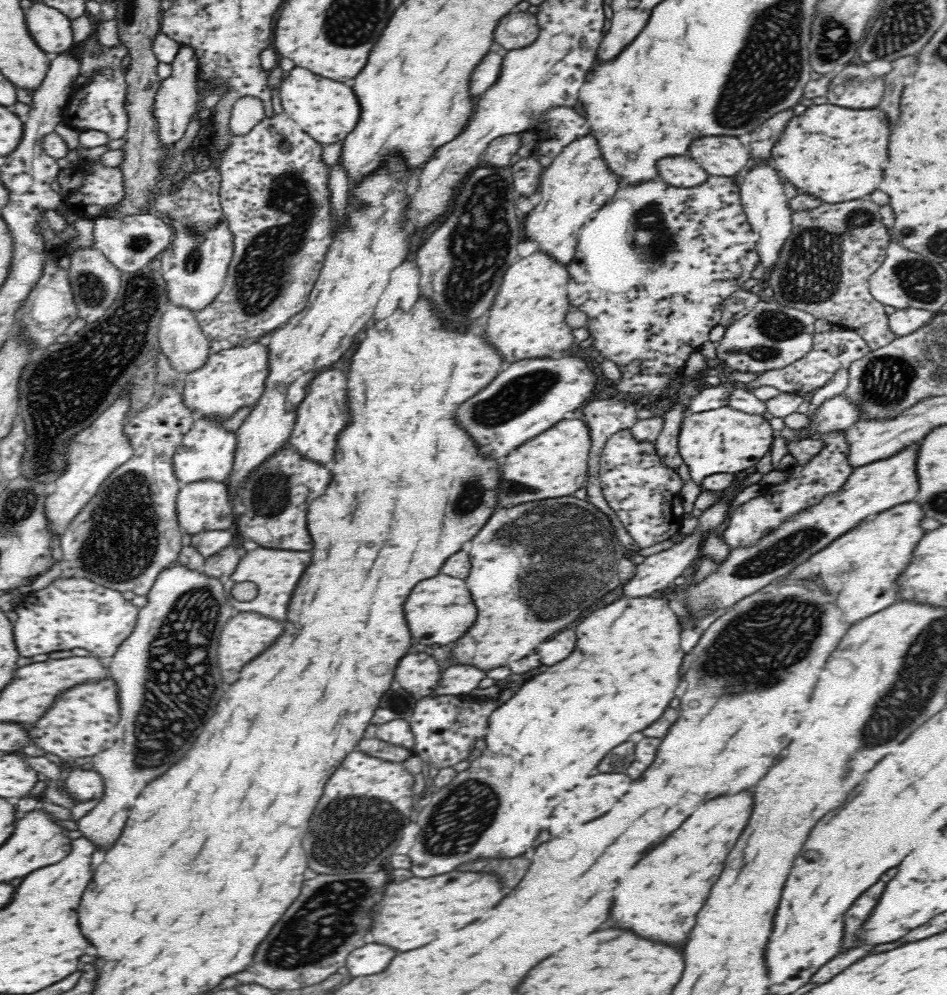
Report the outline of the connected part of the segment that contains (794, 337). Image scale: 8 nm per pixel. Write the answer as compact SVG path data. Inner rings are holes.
M758 301L746 316L726 327L722 339L714 342L716 358L736 372L760 374L784 368L812 350L814 322L814 316L798 308L788 308L776 301Z

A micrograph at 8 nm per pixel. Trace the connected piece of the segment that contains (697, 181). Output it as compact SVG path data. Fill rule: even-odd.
M666 156L658 160L660 178L678 188L693 188L706 182L708 174L688 156Z

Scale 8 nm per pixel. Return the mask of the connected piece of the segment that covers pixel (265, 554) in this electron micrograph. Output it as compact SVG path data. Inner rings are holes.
M256 548L256 550L246 551L238 563L238 568L234 570L234 574L230 574L222 578L226 596L230 600L230 604L238 610L238 612L262 612L268 618L276 618L276 620L284 620L286 618L286 600L292 598L292 592L302 576L302 572L306 570L306 566L310 564L310 554L308 552L282 552L282 550L270 550L270 548ZM246 578L254 578L252 582L258 586L258 596L250 602L238 602L232 598L230 590L234 584L238 582L246 582Z

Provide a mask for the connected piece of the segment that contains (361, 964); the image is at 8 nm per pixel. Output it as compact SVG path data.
M366 944L362 948L356 948L348 956L348 970L352 976L370 976L384 972L386 966L390 966L390 960L396 956L396 950L384 944Z

